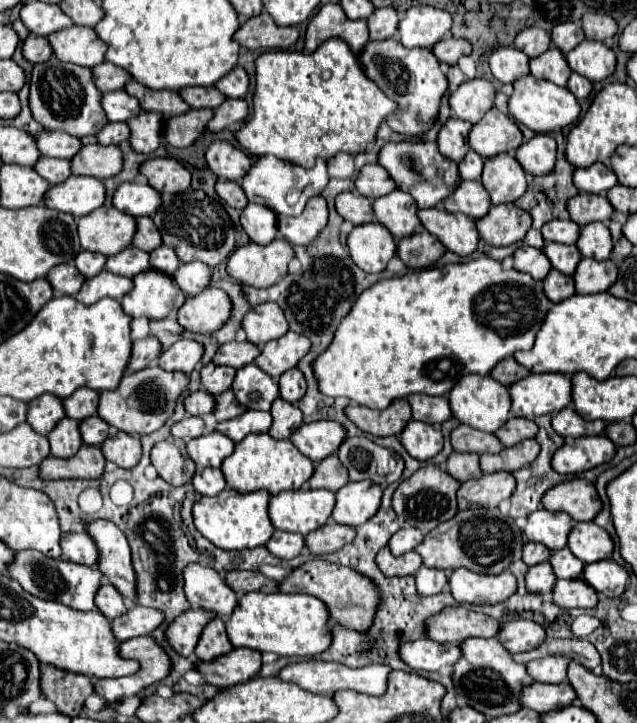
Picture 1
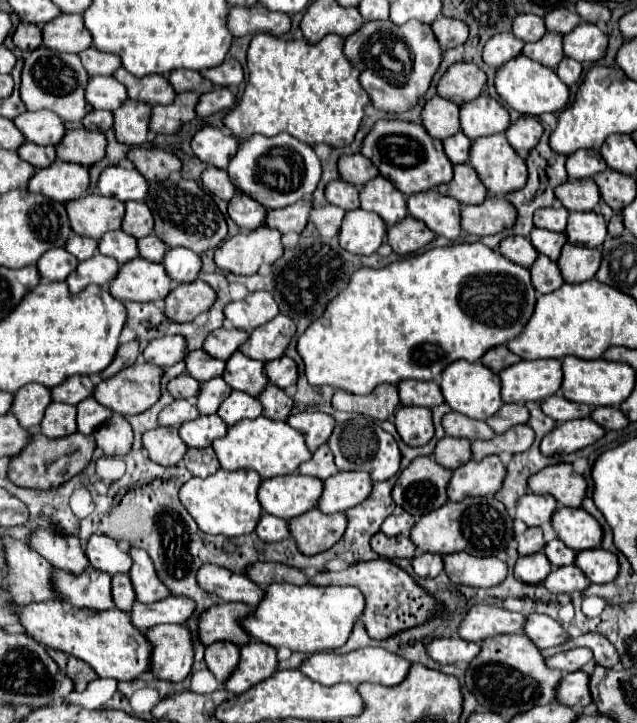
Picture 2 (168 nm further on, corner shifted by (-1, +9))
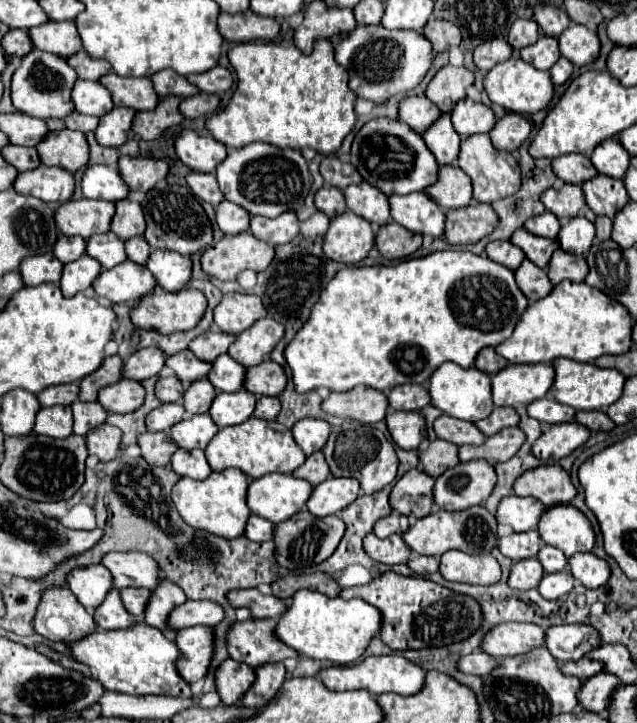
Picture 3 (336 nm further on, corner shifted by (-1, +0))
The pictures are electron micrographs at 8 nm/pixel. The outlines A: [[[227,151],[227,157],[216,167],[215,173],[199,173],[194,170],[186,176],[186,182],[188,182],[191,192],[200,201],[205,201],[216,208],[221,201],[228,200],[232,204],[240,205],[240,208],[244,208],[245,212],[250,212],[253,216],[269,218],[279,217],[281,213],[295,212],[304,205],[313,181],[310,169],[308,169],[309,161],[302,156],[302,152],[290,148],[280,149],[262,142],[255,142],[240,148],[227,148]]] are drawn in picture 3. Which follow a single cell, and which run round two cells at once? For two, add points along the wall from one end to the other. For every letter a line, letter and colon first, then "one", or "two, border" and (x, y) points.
A: two, border (215, 173), (219, 191), (225, 199)

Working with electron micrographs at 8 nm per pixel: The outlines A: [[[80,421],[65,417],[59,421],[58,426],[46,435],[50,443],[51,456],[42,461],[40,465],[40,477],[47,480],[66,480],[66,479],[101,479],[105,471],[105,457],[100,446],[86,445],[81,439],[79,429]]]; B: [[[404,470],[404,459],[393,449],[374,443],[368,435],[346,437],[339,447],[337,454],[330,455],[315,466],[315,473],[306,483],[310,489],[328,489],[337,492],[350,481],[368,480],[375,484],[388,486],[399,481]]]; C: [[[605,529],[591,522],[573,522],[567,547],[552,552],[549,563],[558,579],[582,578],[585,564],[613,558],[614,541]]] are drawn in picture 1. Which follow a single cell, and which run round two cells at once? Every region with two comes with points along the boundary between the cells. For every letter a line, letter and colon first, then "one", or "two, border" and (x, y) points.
A: two, border (84, 444), (69, 458), (51, 456)
B: two, border (336, 454), (346, 468), (350, 480)
C: two, border (567, 546), (576, 556), (586, 563)

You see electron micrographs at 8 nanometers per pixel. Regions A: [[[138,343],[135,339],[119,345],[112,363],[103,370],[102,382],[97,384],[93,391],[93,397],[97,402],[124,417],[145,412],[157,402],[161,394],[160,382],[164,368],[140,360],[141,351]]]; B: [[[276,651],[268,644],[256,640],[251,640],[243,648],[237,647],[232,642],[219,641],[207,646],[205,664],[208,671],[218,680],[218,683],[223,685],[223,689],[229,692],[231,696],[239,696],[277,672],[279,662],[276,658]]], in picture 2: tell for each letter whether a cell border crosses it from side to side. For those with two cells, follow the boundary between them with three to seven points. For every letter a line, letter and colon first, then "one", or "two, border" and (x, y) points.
A: two, border (139, 360), (128, 367), (120, 369), (114, 375), (102, 379)
B: two, border (239, 648), (238, 665), (222, 684)

